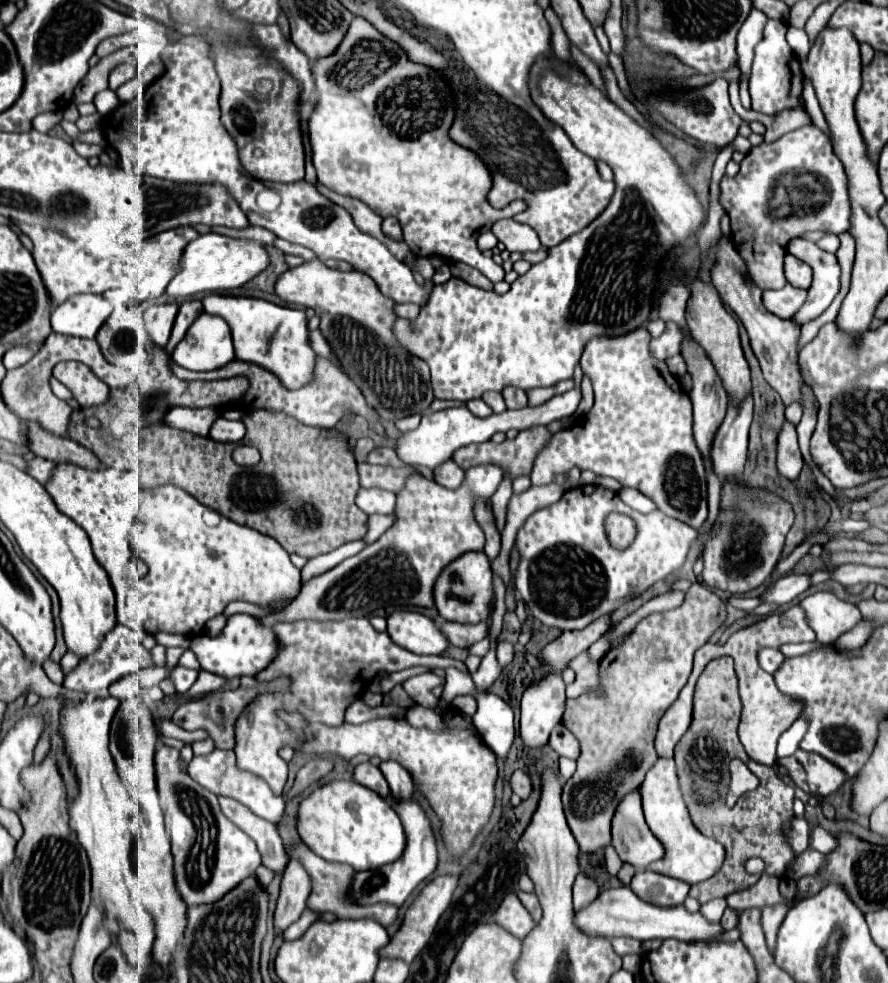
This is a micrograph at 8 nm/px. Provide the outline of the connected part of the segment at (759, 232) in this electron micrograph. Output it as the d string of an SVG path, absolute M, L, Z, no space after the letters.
M803 126L793 130L773 144L759 144L745 154L739 174L731 180L721 180L721 204L731 218L731 232L741 256L749 262L749 276L761 284L761 288L781 288L787 280L783 276L783 258L787 244L799 238L803 232L821 230L841 234L851 226L851 204L849 204L849 182L841 160L837 160L831 142L817 126Z

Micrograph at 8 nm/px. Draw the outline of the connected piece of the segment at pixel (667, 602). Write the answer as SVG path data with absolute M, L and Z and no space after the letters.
M670 591L646 602L646 604L641 606L638 610L629 614L627 618L623 618L613 630L607 632L607 636L609 636L609 646L611 646L619 636L623 636L623 632L629 632L629 630L631 630L637 622L645 618L645 616L653 612L664 612L676 608L683 603L684 598L684 592Z

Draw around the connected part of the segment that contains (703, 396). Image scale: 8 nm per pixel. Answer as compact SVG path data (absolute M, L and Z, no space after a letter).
M683 340L681 344L681 354L687 362L687 370L689 374L693 376L693 390L691 390L691 402L693 402L693 438L695 438L695 444L703 456L703 462L705 462L705 468L711 470L711 448L713 448L713 438L719 430L719 426L723 424L725 420L725 414L727 414L727 394L723 390L723 384L713 368L713 364L707 360L703 348L699 344L693 342L687 342Z

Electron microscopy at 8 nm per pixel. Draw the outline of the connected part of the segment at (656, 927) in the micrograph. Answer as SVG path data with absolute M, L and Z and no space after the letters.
M629 886L613 888L613 890L603 890L593 904L577 912L577 924L585 928L585 932L597 932L599 936L629 936L635 940L665 940L665 938L675 938L675 940L715 940L719 938L725 930L721 922L709 922L701 912L689 912L683 904L679 906L655 906L651 902L641 900Z

